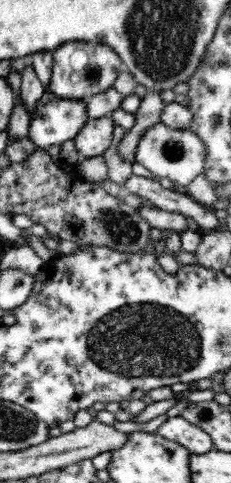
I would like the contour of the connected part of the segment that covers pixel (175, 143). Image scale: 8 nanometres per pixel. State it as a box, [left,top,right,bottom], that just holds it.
[135,123,205,188]

